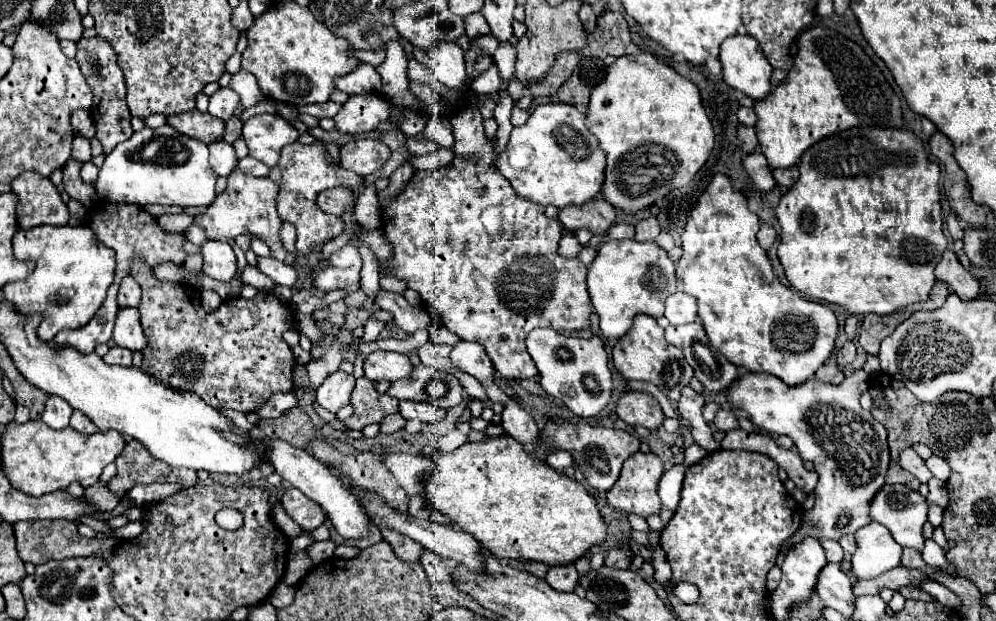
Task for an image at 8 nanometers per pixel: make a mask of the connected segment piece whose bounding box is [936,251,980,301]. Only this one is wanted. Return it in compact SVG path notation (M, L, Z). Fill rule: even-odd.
M944 251L942 261L936 267L936 279L946 281L950 285L950 289L966 301L978 297L980 281L976 277L972 277L972 273L962 267L962 263L958 261L954 251Z

